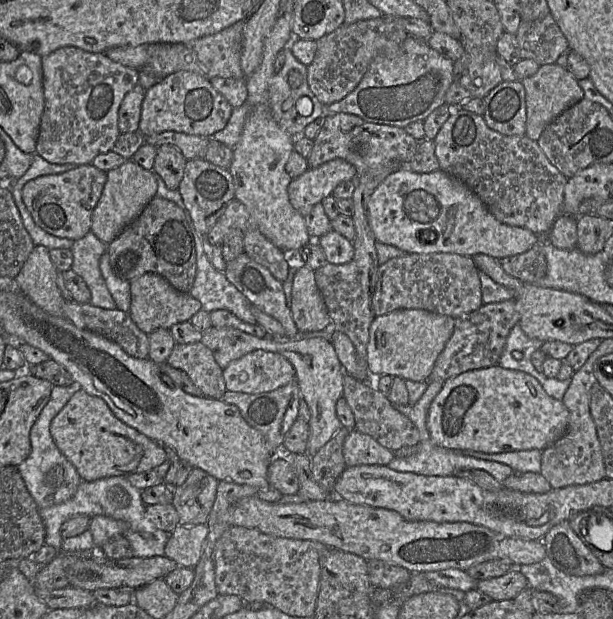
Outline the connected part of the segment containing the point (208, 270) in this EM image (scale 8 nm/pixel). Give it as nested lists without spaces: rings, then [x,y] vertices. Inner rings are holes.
[[[194,233],[196,246],[196,277],[189,294],[197,299],[208,313],[218,309],[231,312],[240,320],[256,324],[252,304],[232,284],[222,271],[216,270],[208,260],[204,248],[204,237]]]

